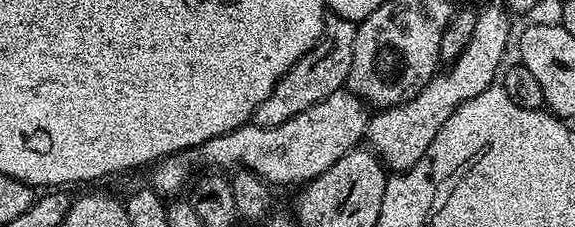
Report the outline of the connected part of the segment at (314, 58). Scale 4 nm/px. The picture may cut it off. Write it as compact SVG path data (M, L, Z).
M327 18L326 28L322 30L322 38L318 40L317 45L308 53L304 53L304 57L300 57L296 65L292 65L292 69L288 69L288 73L284 73L284 77L276 81L272 93L268 93L264 101L260 101L254 111L253 126L284 125L284 121L292 121L292 117L304 113L304 109L312 109L312 105L324 101L324 97L343 90L348 69L352 69L352 49L357 32L353 19Z

